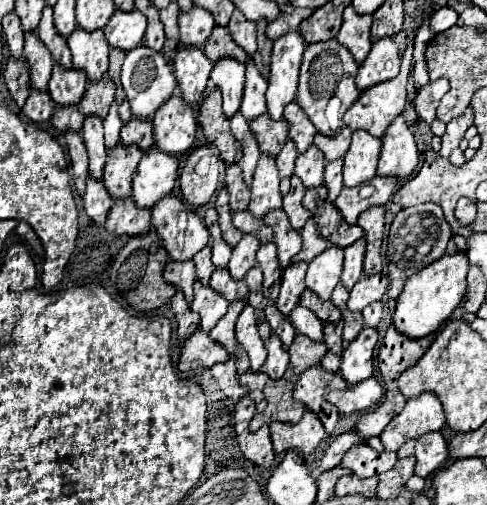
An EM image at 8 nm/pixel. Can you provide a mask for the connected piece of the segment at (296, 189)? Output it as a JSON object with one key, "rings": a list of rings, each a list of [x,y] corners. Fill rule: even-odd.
{"rings":[[[292,176],[290,184],[292,184],[290,192],[284,196],[284,212],[288,214],[292,228],[300,230],[304,226],[304,222],[310,218],[310,210],[306,210],[302,206],[302,196],[304,196],[306,188],[302,186],[302,180],[298,176]]]}

